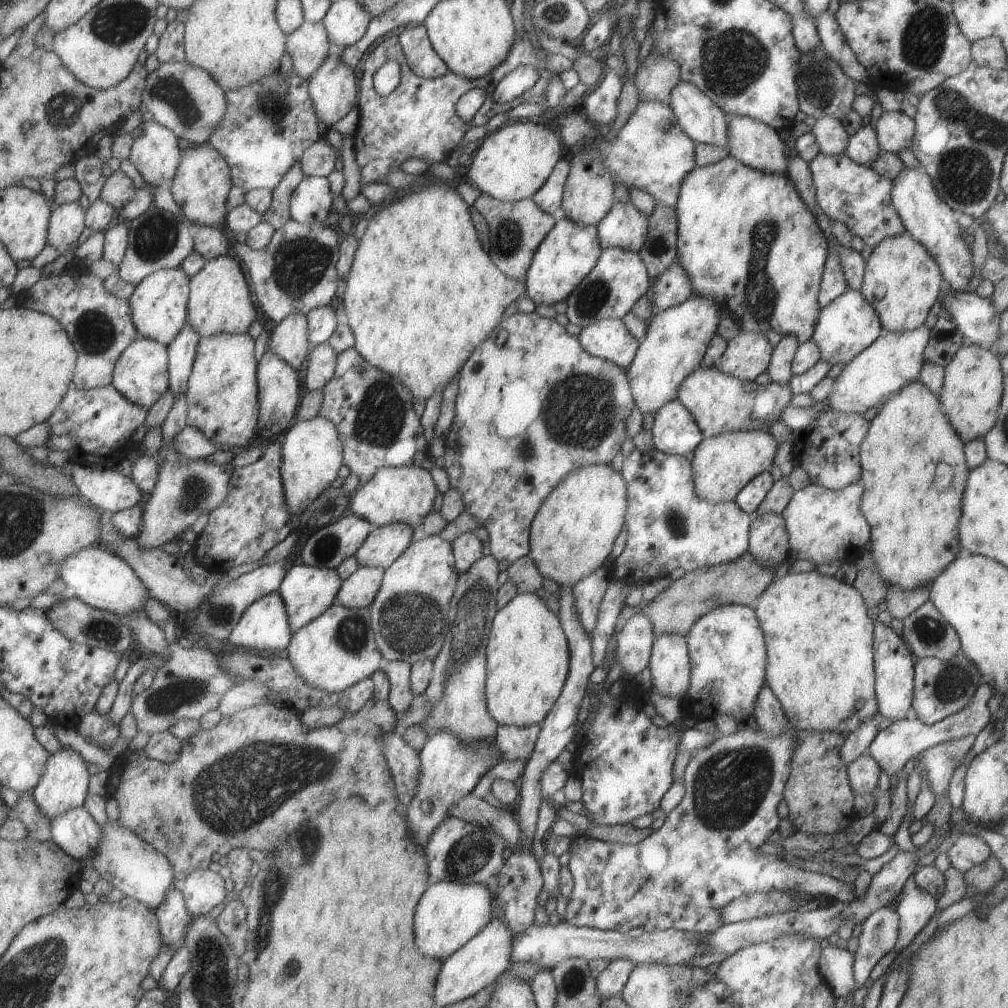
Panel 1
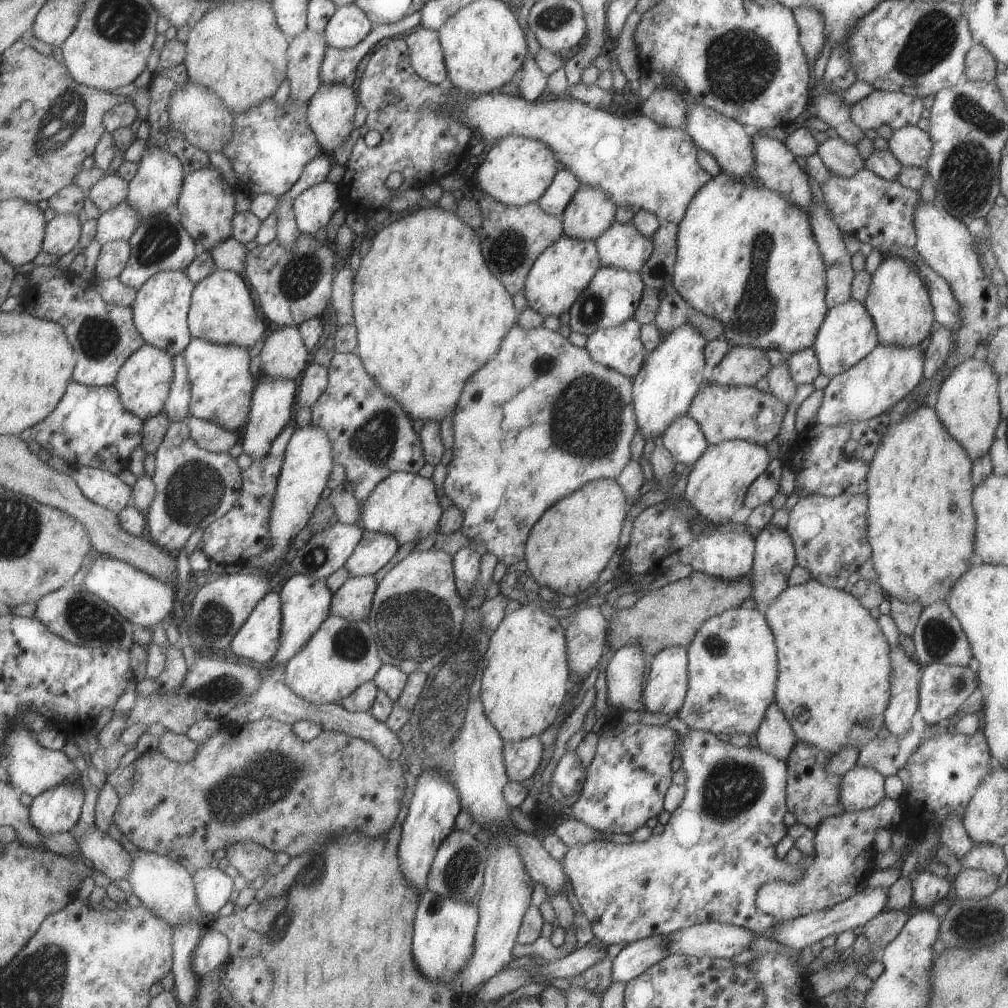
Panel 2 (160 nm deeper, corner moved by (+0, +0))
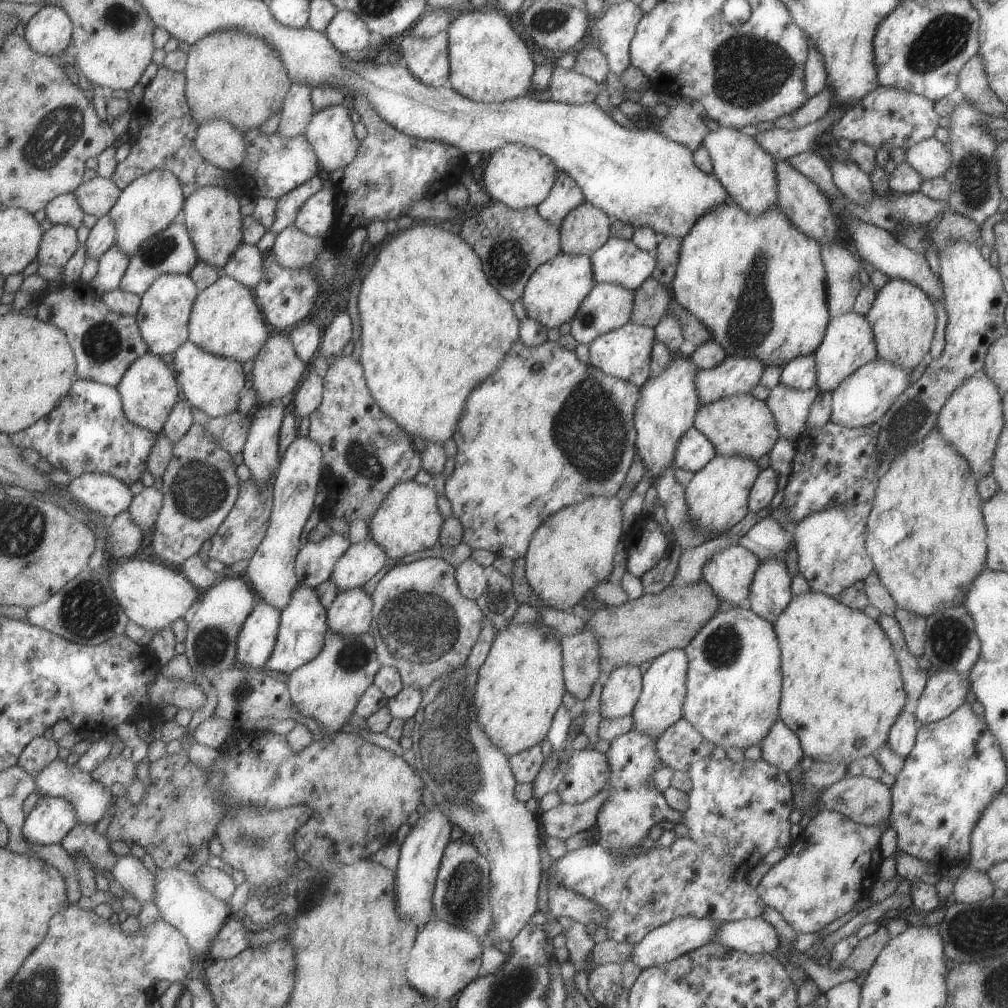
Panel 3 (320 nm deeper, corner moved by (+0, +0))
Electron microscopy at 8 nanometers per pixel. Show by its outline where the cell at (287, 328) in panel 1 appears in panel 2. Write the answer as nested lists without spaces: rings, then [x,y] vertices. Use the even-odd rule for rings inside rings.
[[[281,327],[269,334],[258,353],[265,377],[295,380],[310,362],[297,327]]]

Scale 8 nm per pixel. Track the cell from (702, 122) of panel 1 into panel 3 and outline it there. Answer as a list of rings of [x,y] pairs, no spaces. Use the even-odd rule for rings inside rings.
[[[718,126],[717,130],[709,131],[704,136],[702,146],[707,149],[715,178],[725,189],[729,200],[742,208],[743,212],[759,216],[764,209],[776,204],[774,160],[753,137],[742,135],[732,128]]]

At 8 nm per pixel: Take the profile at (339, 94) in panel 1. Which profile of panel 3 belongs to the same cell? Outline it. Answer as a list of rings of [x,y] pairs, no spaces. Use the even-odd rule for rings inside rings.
[[[341,105],[312,113],[304,137],[316,154],[321,169],[331,174],[345,168],[356,155],[360,141],[353,133],[349,112]]]

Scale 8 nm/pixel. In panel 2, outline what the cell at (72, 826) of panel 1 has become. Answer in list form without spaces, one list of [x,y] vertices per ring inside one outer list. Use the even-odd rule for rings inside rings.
[[[94,826],[76,841],[76,845],[81,858],[91,860],[93,869],[110,878],[111,881],[128,877],[132,858],[120,843],[111,839],[107,833],[102,833]]]

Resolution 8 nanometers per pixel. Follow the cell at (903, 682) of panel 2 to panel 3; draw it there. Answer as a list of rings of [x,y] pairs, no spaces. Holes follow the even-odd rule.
[[[901,709],[899,716],[891,725],[888,732],[888,747],[899,757],[903,759],[911,752],[914,745],[914,738],[920,723],[911,712]]]

